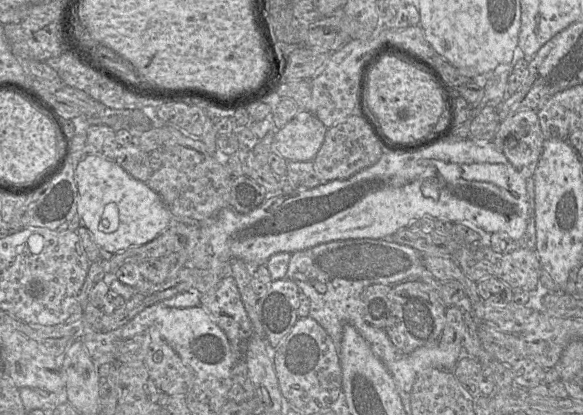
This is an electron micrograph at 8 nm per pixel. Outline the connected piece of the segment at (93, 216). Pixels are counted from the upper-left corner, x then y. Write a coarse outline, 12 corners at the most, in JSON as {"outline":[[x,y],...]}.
{"outline":[[115,160],[75,168],[81,224],[102,258],[172,223],[161,197]]}

